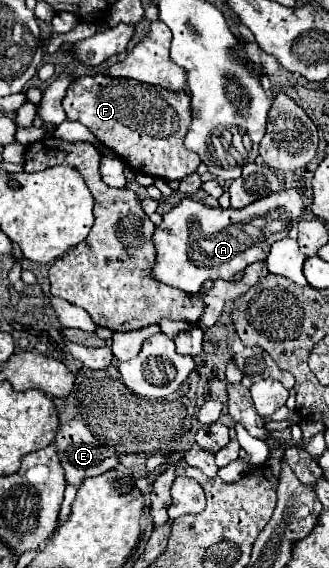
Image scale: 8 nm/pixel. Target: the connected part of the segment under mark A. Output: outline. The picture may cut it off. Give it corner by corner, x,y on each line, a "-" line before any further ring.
295,189
271,193
243,209
209,207
195,199
183,199
177,207
163,213
161,225
153,231
155,265
149,275
185,293
197,293
207,279
231,281
247,265
265,261
271,245
287,237
301,211
303,199

